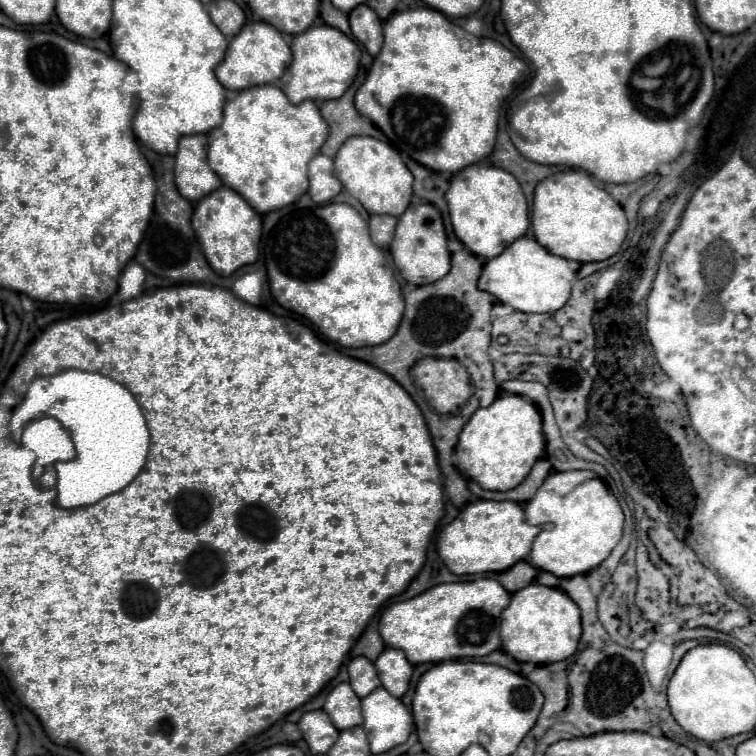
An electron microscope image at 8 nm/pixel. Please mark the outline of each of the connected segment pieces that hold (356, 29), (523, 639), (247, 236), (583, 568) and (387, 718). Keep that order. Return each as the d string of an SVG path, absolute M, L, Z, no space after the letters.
M358 5L350 13L350 29L366 51L376 57L382 45L382 19L368 5Z
M540 583L526 585L524 589L512 593L512 601L500 617L502 651L520 663L528 661L544 665L568 659L578 647L580 633L580 609L576 603L564 591L544 587Z
M220 187L198 201L192 217L192 227L198 235L210 267L224 277L232 275L242 265L250 265L258 259L262 217L236 191L228 187Z
M552 471L536 491L536 497L526 503L526 521L542 527L548 523L552 525L552 529L542 529L538 533L528 561L536 565L536 569L548 571L556 577L574 577L592 571L612 553L622 537L624 513L612 491L596 473Z
M384 687L374 689L362 699L364 731L368 733L372 753L386 753L396 745L402 745L412 731L412 713L404 703L392 697Z

